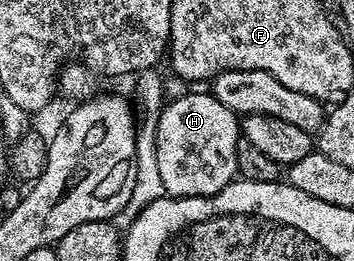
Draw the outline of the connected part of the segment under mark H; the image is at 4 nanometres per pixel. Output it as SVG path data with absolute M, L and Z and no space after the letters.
M210 92L187 93L176 101L168 100L155 132L157 164L165 194L172 197L212 197L238 174L236 148L241 136L240 118Z

